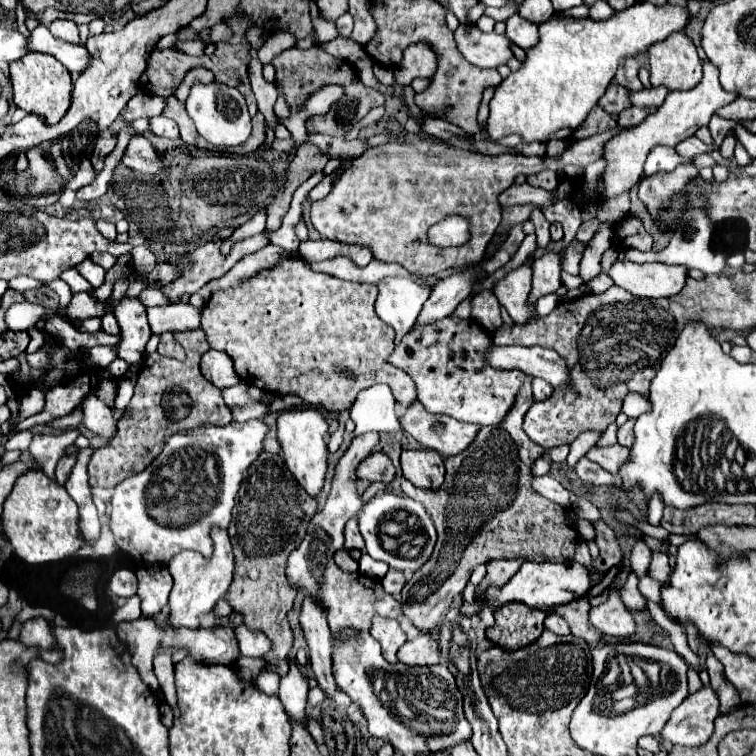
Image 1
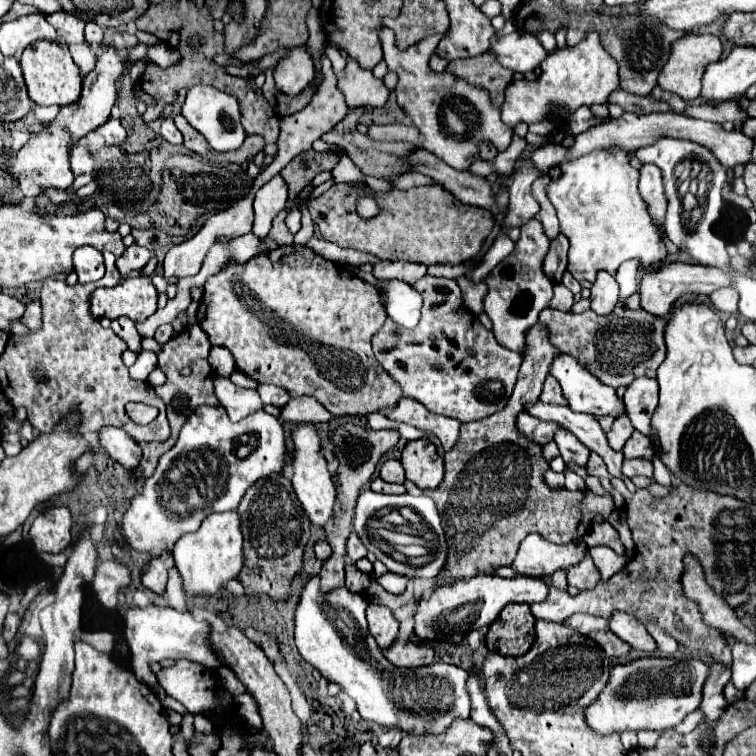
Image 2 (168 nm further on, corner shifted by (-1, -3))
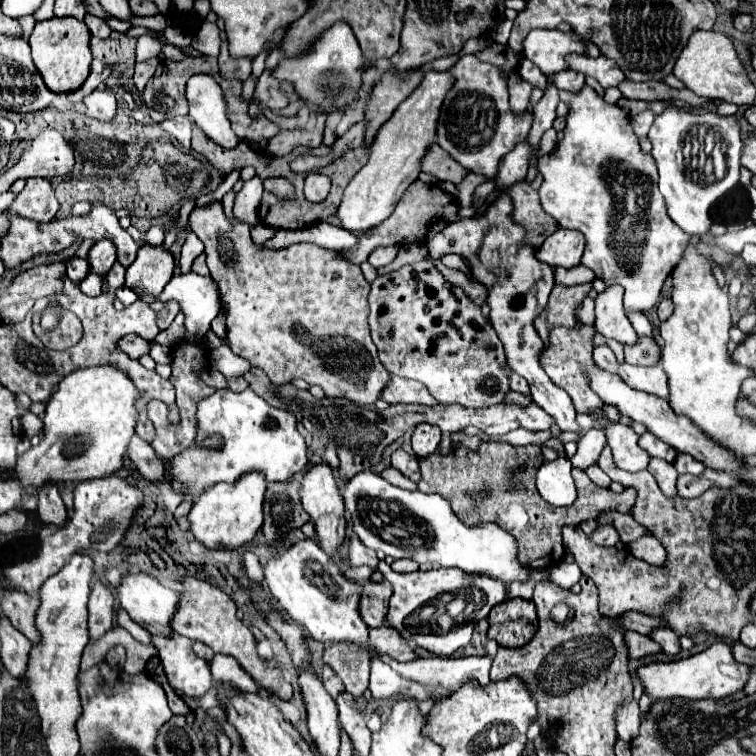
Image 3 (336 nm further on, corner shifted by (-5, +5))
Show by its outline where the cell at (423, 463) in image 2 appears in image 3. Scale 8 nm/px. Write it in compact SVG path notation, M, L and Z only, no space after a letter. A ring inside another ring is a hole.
M418 424L412 434L412 450L418 458L426 458L438 450L440 430L430 424Z

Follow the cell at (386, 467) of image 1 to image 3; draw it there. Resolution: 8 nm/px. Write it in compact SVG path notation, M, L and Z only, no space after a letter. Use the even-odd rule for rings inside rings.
M396 450L396 452L392 454L392 466L398 468L398 470L400 470L406 478L410 478L412 482L418 482L420 470L418 470L418 458L416 458L416 456L412 456L412 454L404 452L404 450Z

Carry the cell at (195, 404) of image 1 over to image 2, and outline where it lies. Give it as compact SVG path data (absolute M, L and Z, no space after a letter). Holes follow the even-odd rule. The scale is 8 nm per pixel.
M194 324L194 326L188 326L184 332L180 332L176 338L172 338L170 342L166 342L162 346L162 352L158 354L158 368L162 372L166 372L168 380L164 386L156 386L156 394L166 402L166 410L168 410L168 422L170 422L170 428L172 428L172 436L166 440L166 442L142 442L142 450L144 450L144 456L142 456L142 462L140 462L140 468L138 470L146 470L146 472L152 472L158 464L158 458L168 452L176 440L178 440L178 434L180 434L180 428L182 424L186 422L186 418L192 414L192 410L200 404L218 404L218 398L214 396L214 386L212 386L212 368L208 364L208 352L210 352L210 342L206 338L206 332Z

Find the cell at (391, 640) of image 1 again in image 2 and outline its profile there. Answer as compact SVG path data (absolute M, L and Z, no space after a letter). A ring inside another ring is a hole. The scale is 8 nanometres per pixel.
M370 602L366 610L366 618L368 618L368 632L374 636L378 646L388 648L398 634L398 620L394 618L392 610L382 604Z

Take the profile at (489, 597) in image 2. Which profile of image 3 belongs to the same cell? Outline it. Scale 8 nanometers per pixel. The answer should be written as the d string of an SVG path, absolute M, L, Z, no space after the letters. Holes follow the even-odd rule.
M386 562L378 566L378 570L394 586L394 594L390 598L388 622L406 640L412 640L416 646L426 648L438 656L450 656L452 652L456 652L458 648L470 642L476 608L480 608L478 614L482 614L484 618L484 614L486 616L490 614L492 606L502 604L508 598L506 584L486 574L468 574L458 568L438 568L438 570L426 570L426 572L418 570L412 574L396 574ZM444 594L452 594L454 598L462 598L466 602L464 610L454 620L446 620L446 602L442 600Z

